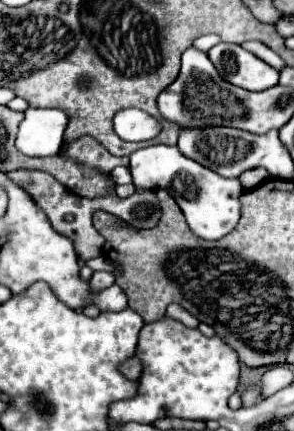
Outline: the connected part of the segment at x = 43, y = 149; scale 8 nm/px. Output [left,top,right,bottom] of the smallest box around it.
[16,108,68,156]

